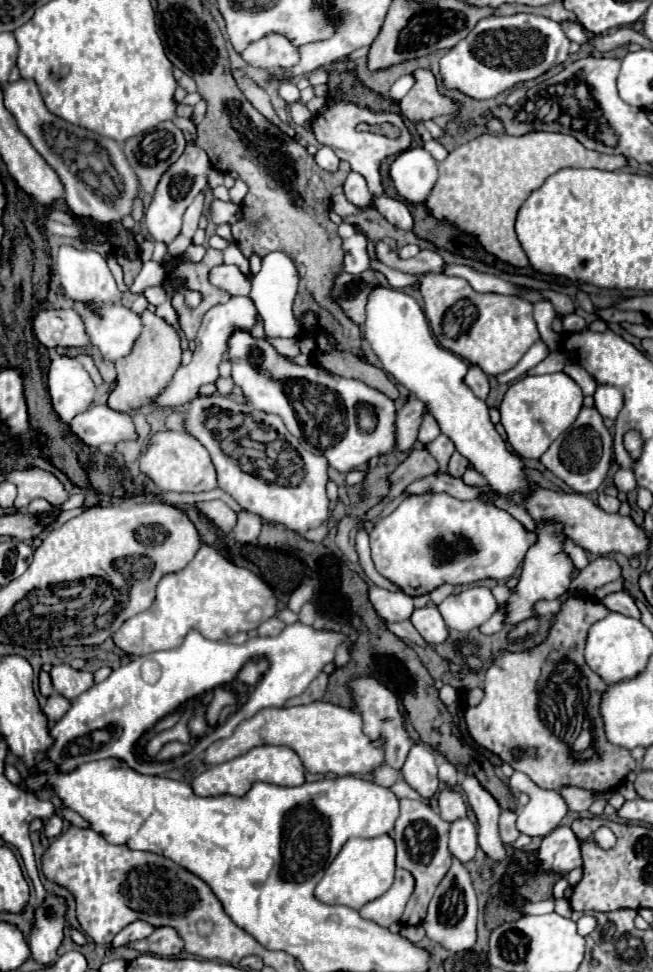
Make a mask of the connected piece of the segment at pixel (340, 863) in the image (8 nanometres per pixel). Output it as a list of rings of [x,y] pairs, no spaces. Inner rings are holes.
[[[391,836],[351,838],[345,842],[337,858],[327,868],[323,880],[315,888],[315,896],[327,904],[343,904],[359,910],[363,904],[379,898],[393,884],[396,871],[396,847]]]

